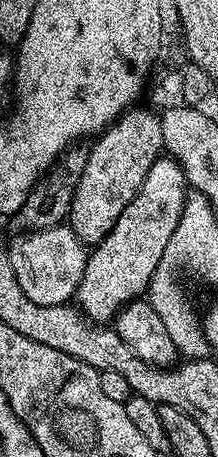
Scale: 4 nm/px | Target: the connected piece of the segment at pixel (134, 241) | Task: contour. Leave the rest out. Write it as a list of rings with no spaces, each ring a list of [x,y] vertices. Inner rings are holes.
[[[166,154],[152,162],[152,170],[144,174],[140,190],[124,206],[120,218],[99,244],[93,245],[86,258],[86,269],[78,283],[76,307],[95,322],[110,322],[123,304],[139,299],[149,289],[150,279],[160,266],[160,258],[168,246],[172,230],[180,222],[180,214],[188,195],[185,172],[177,161]]]

